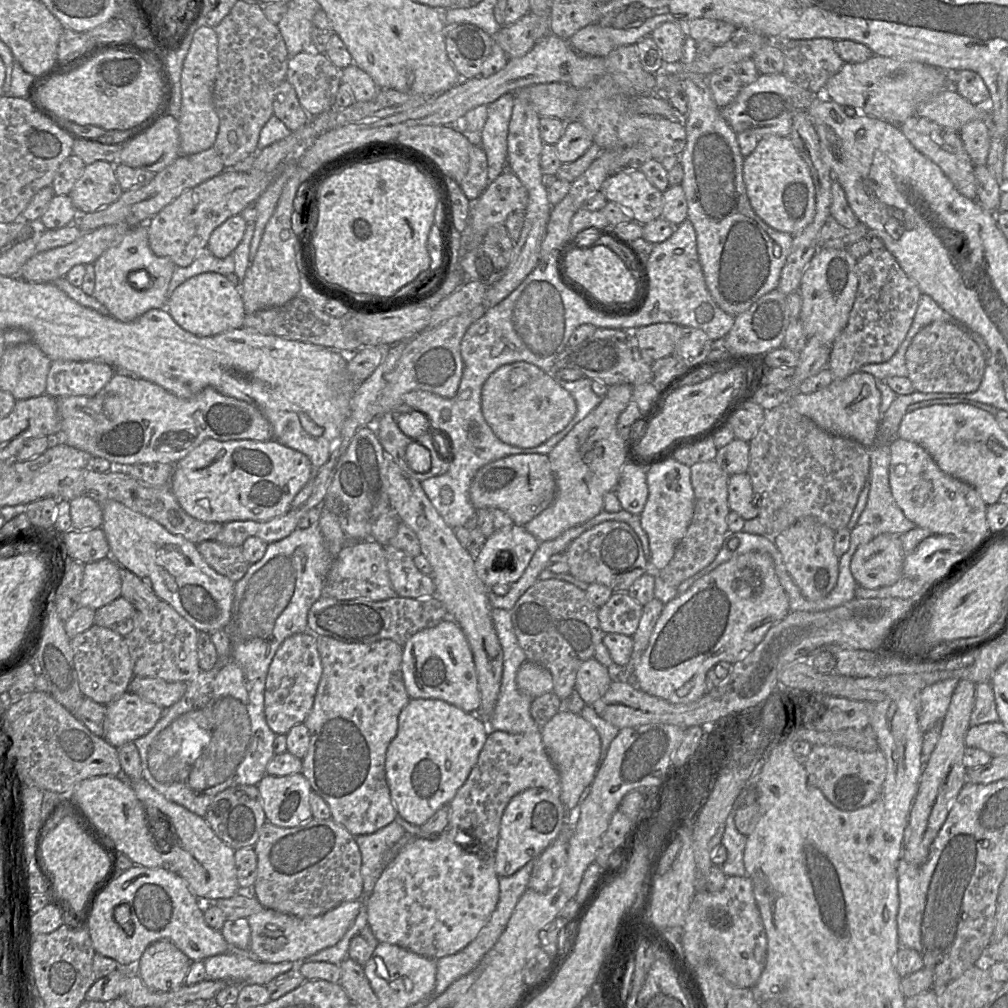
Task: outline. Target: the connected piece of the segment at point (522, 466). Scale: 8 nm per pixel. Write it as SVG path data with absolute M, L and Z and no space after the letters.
M517 454L504 457L482 467L470 486L470 500L476 510L499 508L518 526L542 513L554 501L557 485L548 455Z

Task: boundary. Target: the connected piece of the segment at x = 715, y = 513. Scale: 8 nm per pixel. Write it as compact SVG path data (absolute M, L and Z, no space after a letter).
M715 460L696 463L690 467L690 471L695 497L693 517L684 537L676 546L673 558L665 568L659 571L660 577L674 587L698 574L714 561L728 532L729 475Z

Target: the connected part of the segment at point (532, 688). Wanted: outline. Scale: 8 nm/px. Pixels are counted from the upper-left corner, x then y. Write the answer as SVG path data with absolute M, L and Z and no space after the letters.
M526 661L518 669L516 683L519 690L532 700L548 692L553 692L551 673L543 666Z

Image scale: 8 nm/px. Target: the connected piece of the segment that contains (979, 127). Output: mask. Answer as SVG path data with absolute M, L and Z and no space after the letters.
M987 109L984 119L969 121L959 130L959 135L973 165L986 165L990 149Z

